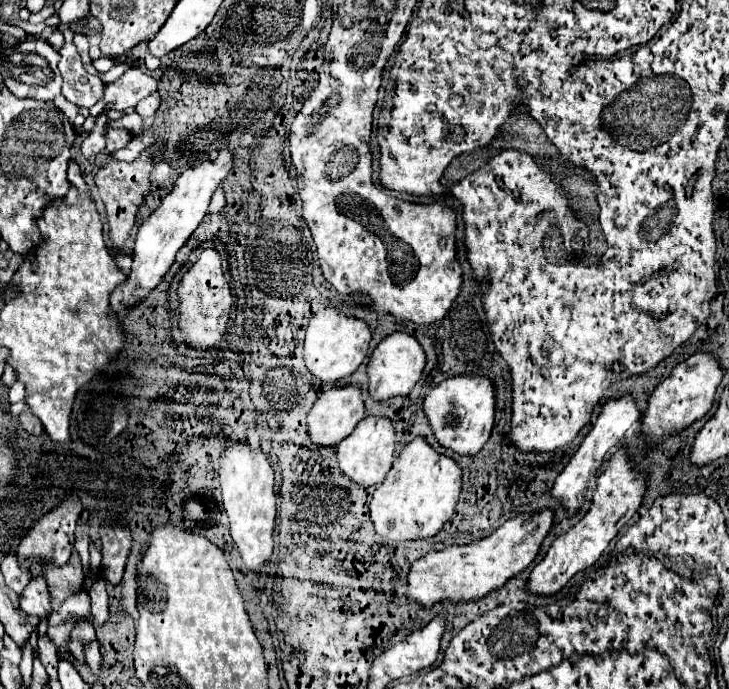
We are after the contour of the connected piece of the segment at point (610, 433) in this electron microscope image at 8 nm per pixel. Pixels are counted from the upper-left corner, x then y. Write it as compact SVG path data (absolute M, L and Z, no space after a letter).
M626 393L626 395L618 397L618 399L608 399L608 401L602 405L602 411L600 411L596 423L592 425L590 433L584 437L580 449L572 455L572 459L570 459L570 463L564 467L564 471L556 477L554 487L552 487L552 491L550 491L552 497L564 501L566 509L570 511L570 515L580 509L580 505L582 505L582 501L584 501L584 493L588 491L590 481L596 477L598 469L602 467L602 461L604 461L606 453L608 453L614 445L618 445L618 443L624 439L626 431L628 431L640 417L642 417L642 413L638 411L636 401L634 401L634 397L632 397L630 393Z

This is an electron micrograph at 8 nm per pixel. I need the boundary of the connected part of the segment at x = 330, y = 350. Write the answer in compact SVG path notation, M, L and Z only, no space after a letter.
M326 305L310 319L308 329L306 329L306 339L304 339L306 367L320 381L338 381L342 377L348 377L364 361L370 339L372 339L372 333L370 333L370 327L366 321L346 315L344 309L340 309L336 305Z

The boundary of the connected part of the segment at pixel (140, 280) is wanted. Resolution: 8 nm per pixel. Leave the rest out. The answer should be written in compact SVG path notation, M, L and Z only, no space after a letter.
M224 145L218 151L218 157L214 161L204 161L198 167L188 167L174 183L172 191L162 199L160 207L146 219L142 221L138 233L136 233L136 245L134 245L134 265L132 271L128 273L126 283L114 291L110 297L112 311L120 313L128 305L140 303L150 289L154 289L160 279L166 275L170 265L174 263L176 253L180 247L188 241L188 237L194 233L198 223L204 219L210 199L220 189L226 181L226 177L232 173L234 167L234 155L228 145Z

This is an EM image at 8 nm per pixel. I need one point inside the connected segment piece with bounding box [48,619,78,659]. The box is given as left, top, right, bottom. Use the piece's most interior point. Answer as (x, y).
(60, 635)

